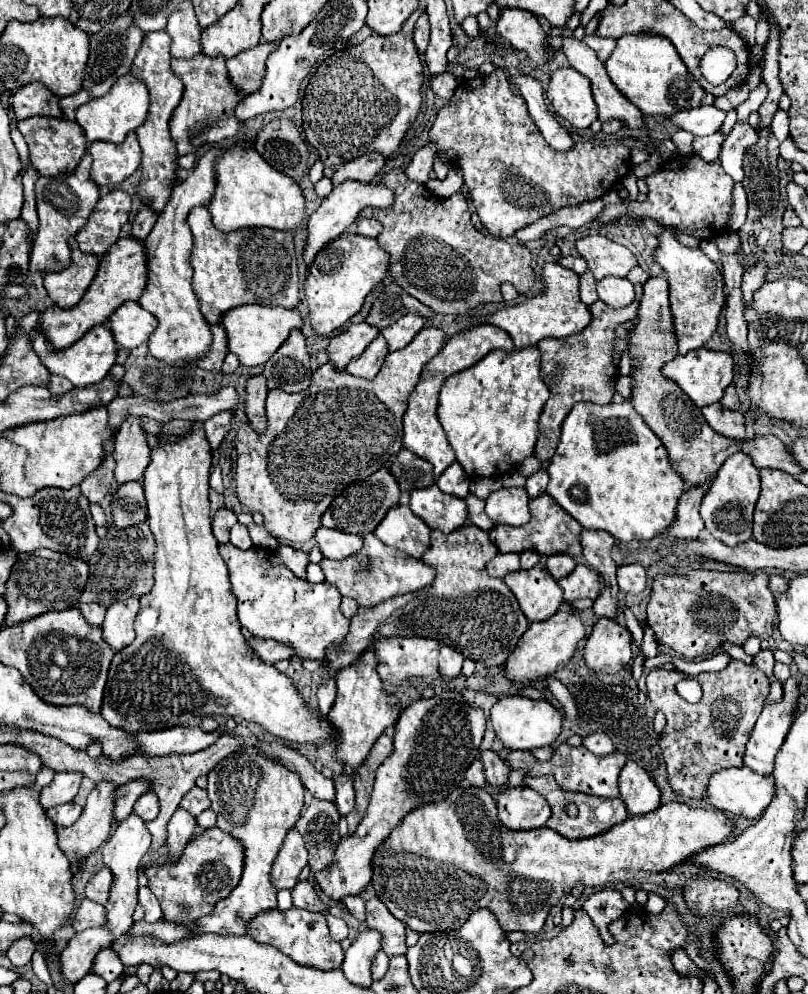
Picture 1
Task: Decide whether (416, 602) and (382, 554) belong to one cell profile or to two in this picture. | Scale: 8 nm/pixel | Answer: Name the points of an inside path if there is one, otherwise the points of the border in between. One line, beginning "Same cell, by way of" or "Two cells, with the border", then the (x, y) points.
Two cells, with the border (359, 606), (374, 608), (388, 599), (431, 586), (435, 581), (437, 573), (434, 567), (428, 565), (422, 558)

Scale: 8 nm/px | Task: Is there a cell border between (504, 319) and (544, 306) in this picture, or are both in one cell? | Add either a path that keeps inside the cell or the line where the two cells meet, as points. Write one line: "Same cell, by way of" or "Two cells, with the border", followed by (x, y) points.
Same cell, by way of (505, 320), (533, 304)

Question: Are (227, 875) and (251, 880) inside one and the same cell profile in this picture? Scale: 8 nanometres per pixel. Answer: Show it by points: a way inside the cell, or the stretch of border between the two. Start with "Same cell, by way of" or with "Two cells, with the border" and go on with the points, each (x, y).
Two cells, with the border (212, 912), (218, 901), (226, 899), (228, 895), (232, 894), (232, 891), (238, 886), (245, 869), (244, 846), (239, 839), (234, 837)

